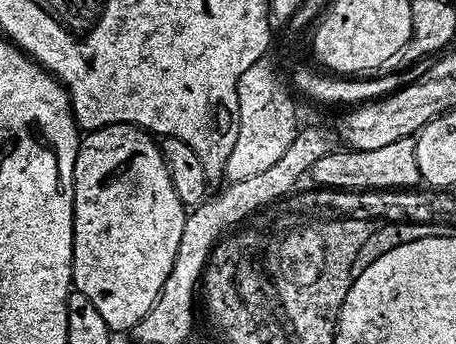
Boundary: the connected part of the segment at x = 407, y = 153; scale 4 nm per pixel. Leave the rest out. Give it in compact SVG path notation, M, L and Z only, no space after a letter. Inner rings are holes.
M413 137L395 139L395 143L387 143L387 147L375 147L375 151L363 151L362 149L349 149L340 153L334 151L323 155L309 168L308 176L313 177L312 184L326 189L412 189L422 184L419 175L419 163L415 159L415 140Z

